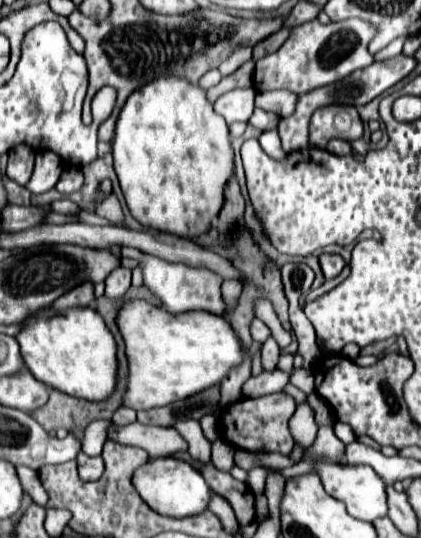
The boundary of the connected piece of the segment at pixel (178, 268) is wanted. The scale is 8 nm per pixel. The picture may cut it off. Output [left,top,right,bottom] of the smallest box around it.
[120,246,226,316]

